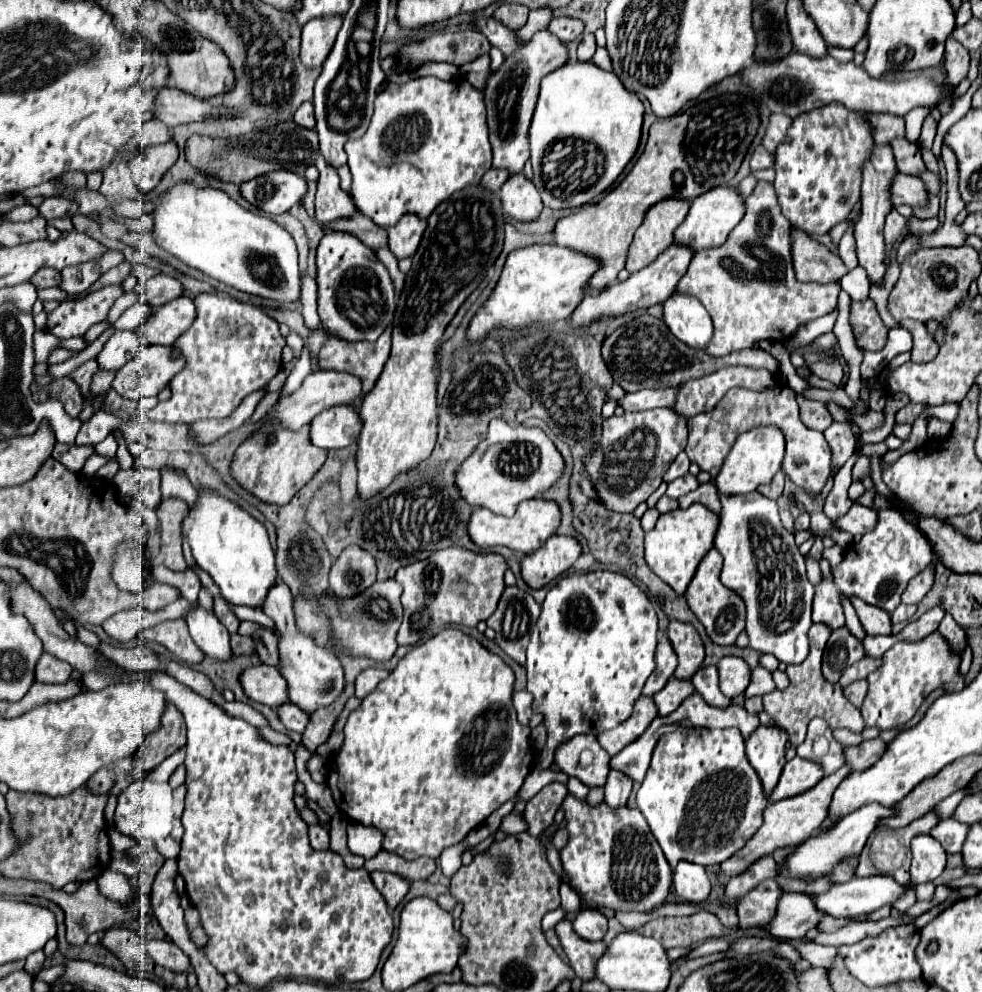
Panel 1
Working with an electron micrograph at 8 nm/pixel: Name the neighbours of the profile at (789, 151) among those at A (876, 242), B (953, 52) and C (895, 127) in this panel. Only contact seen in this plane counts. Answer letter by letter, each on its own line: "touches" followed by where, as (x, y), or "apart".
A: touches (862, 172)
B: apart
C: touches (873, 128)

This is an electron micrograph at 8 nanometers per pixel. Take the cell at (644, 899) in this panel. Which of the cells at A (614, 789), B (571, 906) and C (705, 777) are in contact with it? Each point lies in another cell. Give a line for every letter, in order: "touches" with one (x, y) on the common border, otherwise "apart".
A: touches (611, 806)
B: touches (576, 893)
C: touches (654, 837)

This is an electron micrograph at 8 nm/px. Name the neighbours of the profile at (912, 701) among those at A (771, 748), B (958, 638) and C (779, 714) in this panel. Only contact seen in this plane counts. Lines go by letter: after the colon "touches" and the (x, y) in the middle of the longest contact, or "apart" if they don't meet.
A: apart
B: touches (948, 641)
C: touches (861, 717)

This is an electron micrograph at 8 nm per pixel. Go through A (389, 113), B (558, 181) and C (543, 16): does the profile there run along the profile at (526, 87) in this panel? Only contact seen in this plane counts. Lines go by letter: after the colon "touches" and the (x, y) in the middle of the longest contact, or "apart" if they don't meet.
A: touches (488, 128)
B: touches (534, 108)
C: touches (534, 34)

